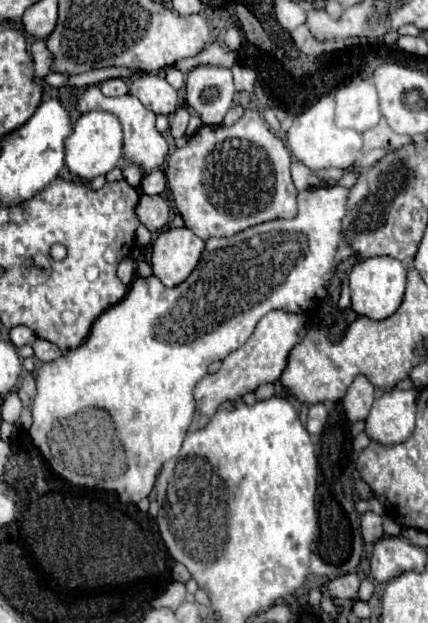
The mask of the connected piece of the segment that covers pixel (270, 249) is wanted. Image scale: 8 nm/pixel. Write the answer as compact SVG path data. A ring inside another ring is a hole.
M342 186L304 190L304 192L298 194L298 216L296 218L270 220L270 222L252 226L248 230L242 230L242 232L238 232L238 234L234 234L230 238L208 238L206 248L202 252L202 258L200 258L196 270L190 274L190 278L186 282L182 282L182 284L178 284L174 288L166 288L156 276L136 278L130 292L128 292L128 296L120 304L106 310L94 322L92 332L90 332L90 336L86 338L86 342L82 346L78 346L76 350L68 350L66 354L62 354L54 362L42 364L38 374L36 374L38 392L36 392L36 398L32 402L34 424L30 428L30 438L32 438L32 444L36 446L36 450L42 454L46 463L50 464L51 472L56 476L60 476L68 484L80 484L80 486L88 486L88 488L104 488L104 490L116 492L118 498L122 502L128 502L128 504L138 504L142 498L150 496L160 468L162 468L164 462L170 460L172 456L176 456L180 446L182 446L182 440L184 440L186 432L188 432L188 426L190 426L192 416L194 416L194 406L196 406L194 398L192 398L192 390L206 376L206 368L212 362L224 360L230 352L238 350L252 336L252 330L256 328L260 318L266 316L270 310L280 308L280 310L290 310L290 312L308 312L310 308L314 308L318 298L326 296L326 288L328 288L330 278L332 278L332 262L334 262L334 256L336 256L336 250L338 250L338 242L342 238L340 220L346 214L346 196L348 196L348 190L342 188Z

